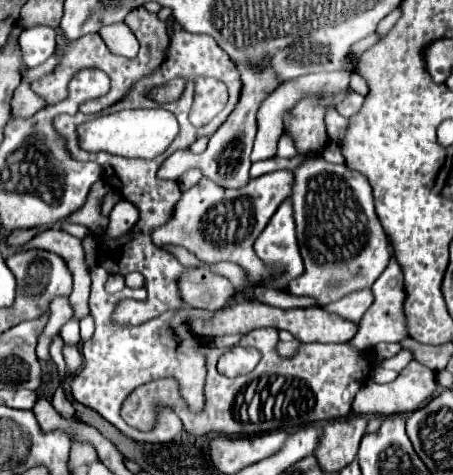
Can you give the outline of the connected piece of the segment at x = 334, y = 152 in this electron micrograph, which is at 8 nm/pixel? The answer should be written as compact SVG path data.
M328 143L328 145L326 145L326 151L322 153L322 157L324 157L326 161L330 161L330 163L344 163L342 149L340 149L340 145L336 145L336 143Z

